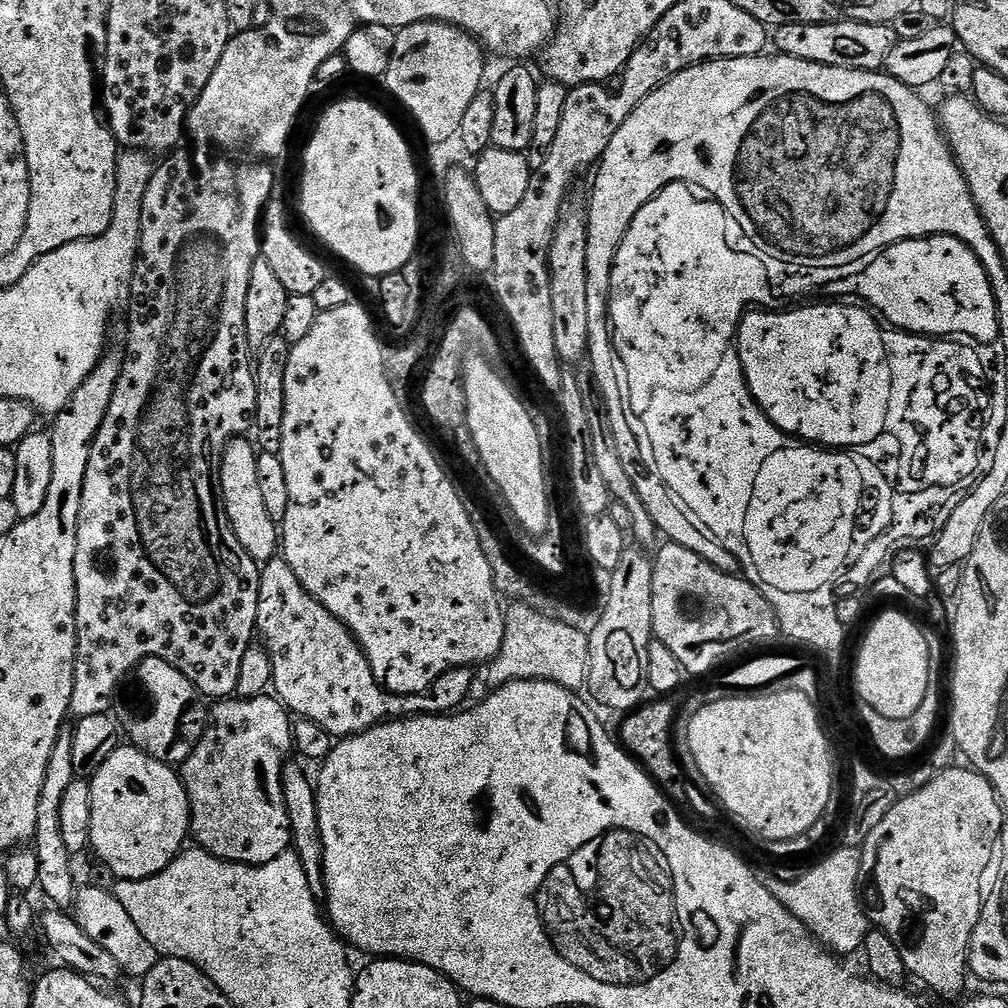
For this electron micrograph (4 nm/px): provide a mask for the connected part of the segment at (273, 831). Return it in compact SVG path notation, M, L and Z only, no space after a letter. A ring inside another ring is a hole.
M272 694L255 696L249 700L224 698L213 704L216 705L211 705L204 736L179 769L192 815L191 839L212 856L235 864L274 862L278 854L289 851L292 843L286 798L282 794L282 773L289 759L288 752L293 751L293 717Z

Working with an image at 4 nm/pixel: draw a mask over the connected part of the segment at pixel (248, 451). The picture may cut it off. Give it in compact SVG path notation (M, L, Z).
M235 436L226 446L220 463L220 493L224 499L228 525L234 530L234 538L238 538L246 554L250 554L250 558L260 566L277 559L282 536L258 491L258 449L251 439Z

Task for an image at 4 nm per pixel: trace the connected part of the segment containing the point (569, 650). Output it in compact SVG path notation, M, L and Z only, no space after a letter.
M513 603L504 613L502 650L486 665L487 687L495 690L515 680L545 680L563 688L583 689L588 679L588 637L528 605Z

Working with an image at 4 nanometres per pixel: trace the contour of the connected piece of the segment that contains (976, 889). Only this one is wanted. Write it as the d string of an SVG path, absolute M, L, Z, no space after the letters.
M953 766L940 772L926 786L922 786L922 790L918 790L909 796L901 796L896 803L892 805L892 809L886 814L886 818L882 818L882 822L878 822L878 826L874 826L874 831L870 833L870 838L866 838L863 849L860 852L860 874L862 877L863 887L866 889L866 896L873 900L876 904L868 904L866 911L869 921L877 929L880 929L893 938L900 938L907 924L916 923L920 927L920 937L917 938L916 944L912 944L909 948L903 949L902 955L906 966L908 967L909 977L921 980L928 988L933 988L940 996L956 996L964 988L964 979L969 979L968 971L968 951L970 950L970 938L974 934L974 930L978 926L978 918L980 911L984 909L986 899L985 893L980 893L980 887L984 884L984 875L988 872L988 867L993 867L994 853L997 851L1000 842L1000 831L1006 823L1005 809L1000 807L1000 800L996 797L996 790L992 787L985 776L981 776L979 772L971 767Z

